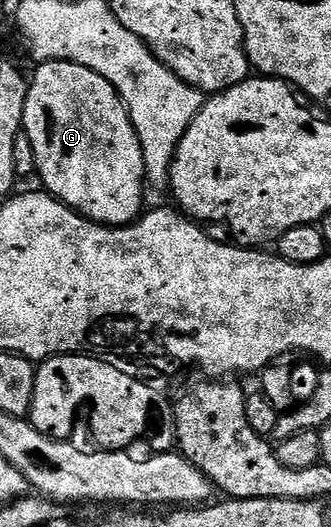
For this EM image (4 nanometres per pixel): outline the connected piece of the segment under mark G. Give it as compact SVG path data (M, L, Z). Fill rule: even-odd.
M43 61L37 68L34 77L32 73L28 81L22 128L32 143L32 151L36 151L36 177L37 180L42 180L41 188L51 197L64 202L65 205L70 206L77 213L81 213L89 221L96 221L99 225L117 227L137 221L144 209L144 206L142 206L142 185L147 184L144 151L140 151L140 139L132 127L132 119L128 115L126 105L119 97L118 92L112 87L112 83L108 83L108 79L96 75L96 71L92 71L88 67L80 67L71 61Z

